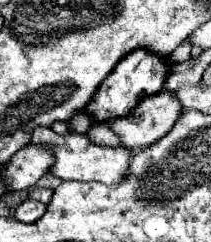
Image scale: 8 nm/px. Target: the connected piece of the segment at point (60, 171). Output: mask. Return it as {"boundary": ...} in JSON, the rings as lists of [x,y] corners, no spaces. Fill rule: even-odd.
{"boundary":[[[34,127],[32,131],[34,143],[50,143],[58,163],[50,169],[56,177],[62,181],[100,181],[100,183],[118,183],[124,181],[126,173],[130,173],[130,161],[134,157],[134,151],[126,147],[104,147],[94,145],[86,135],[56,135],[50,127]]]}

